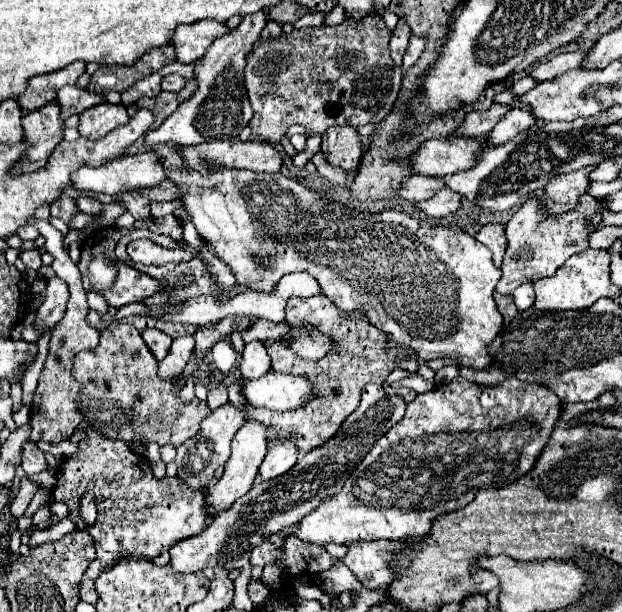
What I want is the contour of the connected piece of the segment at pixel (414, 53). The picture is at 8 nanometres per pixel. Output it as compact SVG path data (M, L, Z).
M411 36L409 40L409 46L407 46L407 52L403 56L403 70L409 70L421 56L425 48L425 38L419 38L419 36Z

